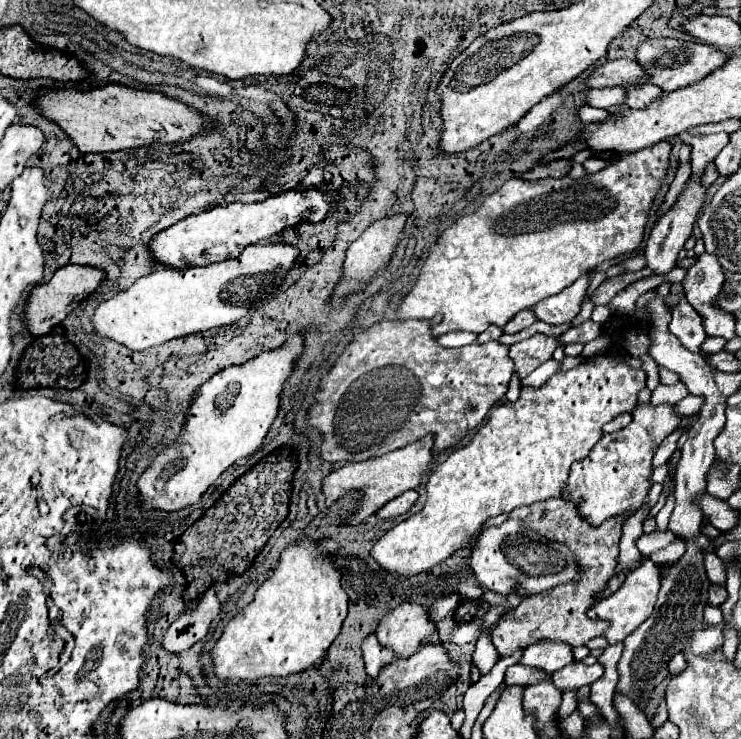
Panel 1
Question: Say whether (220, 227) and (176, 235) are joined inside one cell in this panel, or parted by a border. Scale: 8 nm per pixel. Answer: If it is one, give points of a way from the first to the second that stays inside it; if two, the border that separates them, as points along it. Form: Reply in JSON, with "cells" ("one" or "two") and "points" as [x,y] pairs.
{"cells":"one","points":[[213,230]]}

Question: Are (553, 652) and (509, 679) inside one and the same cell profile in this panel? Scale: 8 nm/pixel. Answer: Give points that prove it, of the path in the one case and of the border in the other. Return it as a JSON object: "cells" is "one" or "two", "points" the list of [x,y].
{"cells":"two","points":[[519,663],[520,665],[533,667],[548,673],[548,675],[552,675]]}

